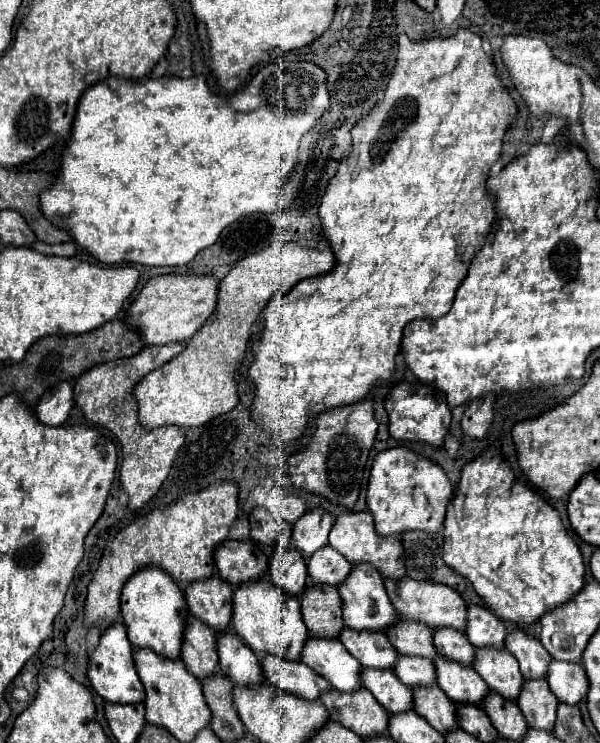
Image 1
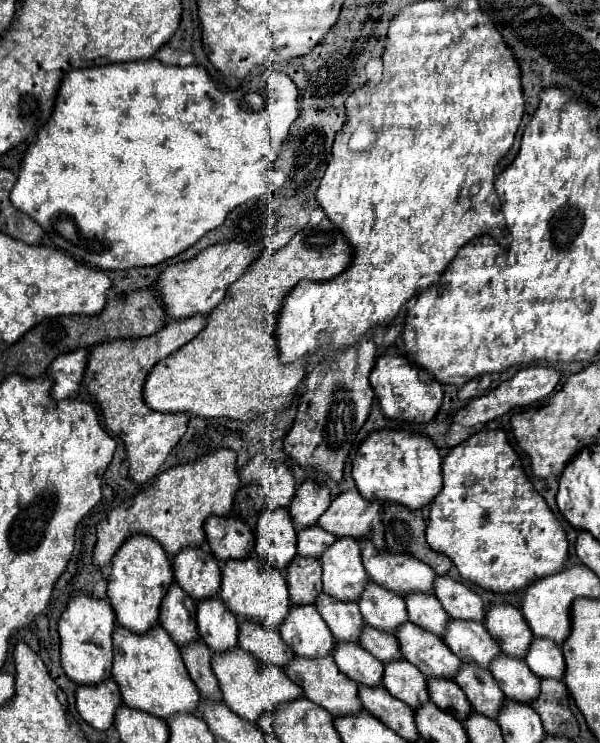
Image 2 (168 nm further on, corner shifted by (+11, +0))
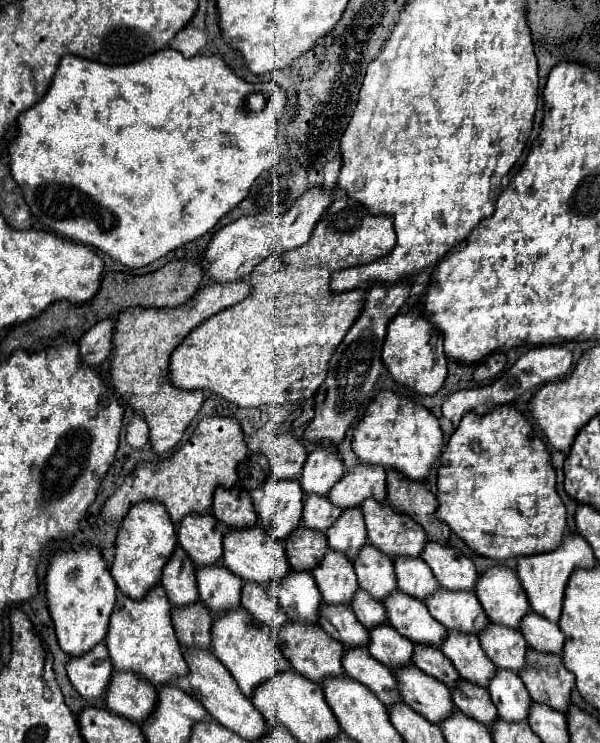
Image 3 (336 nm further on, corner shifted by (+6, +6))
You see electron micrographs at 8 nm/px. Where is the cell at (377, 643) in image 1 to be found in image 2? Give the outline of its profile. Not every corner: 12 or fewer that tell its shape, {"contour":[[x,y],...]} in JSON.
{"contour":[[322,594],[316,608],[336,642],[360,642],[356,604]]}

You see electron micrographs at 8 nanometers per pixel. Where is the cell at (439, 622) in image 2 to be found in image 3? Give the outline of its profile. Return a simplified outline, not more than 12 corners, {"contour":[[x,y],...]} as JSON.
{"contour":[[393,560],[397,588],[425,600],[439,588],[425,560]]}

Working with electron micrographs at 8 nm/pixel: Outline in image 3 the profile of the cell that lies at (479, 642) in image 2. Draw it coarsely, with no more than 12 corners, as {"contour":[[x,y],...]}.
{"contour":[[437,588],[425,606],[449,630],[489,624],[475,592]]}

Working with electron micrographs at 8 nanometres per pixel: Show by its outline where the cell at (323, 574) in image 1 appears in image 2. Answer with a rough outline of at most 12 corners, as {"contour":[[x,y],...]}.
{"contour":[[318,524],[298,532],[298,556],[320,558],[336,538]]}

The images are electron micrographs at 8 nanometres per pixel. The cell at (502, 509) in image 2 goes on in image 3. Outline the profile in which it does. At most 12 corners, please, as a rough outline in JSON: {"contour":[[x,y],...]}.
{"contour":[[513,406],[465,412],[437,518],[493,560],[555,550],[555,468]]}

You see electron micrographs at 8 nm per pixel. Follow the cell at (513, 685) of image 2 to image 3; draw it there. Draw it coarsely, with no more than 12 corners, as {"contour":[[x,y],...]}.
{"contour":[[489,624],[479,642],[497,668],[525,668],[521,632]]}

